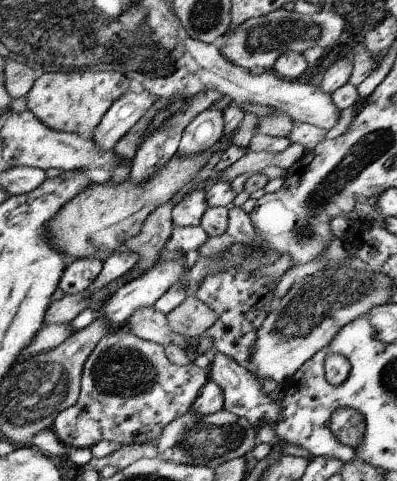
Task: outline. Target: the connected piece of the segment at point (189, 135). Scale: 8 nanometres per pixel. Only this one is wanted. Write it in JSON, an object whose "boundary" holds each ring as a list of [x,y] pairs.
{"boundary":[[[209,107],[202,110],[182,130],[177,154],[204,153],[216,140],[222,138],[222,112]]]}

